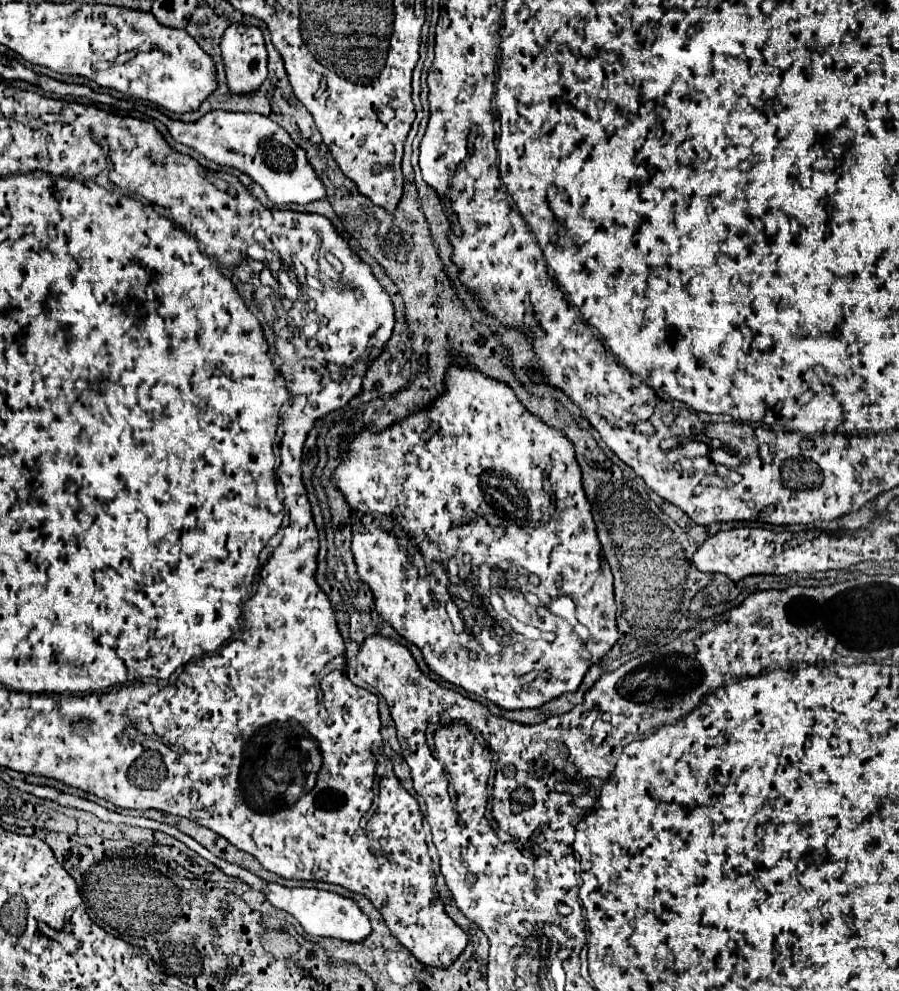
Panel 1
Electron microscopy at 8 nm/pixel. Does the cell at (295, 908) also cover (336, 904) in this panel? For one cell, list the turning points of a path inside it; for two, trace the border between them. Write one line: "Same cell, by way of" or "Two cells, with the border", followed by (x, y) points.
Same cell, by way of (316, 914)

